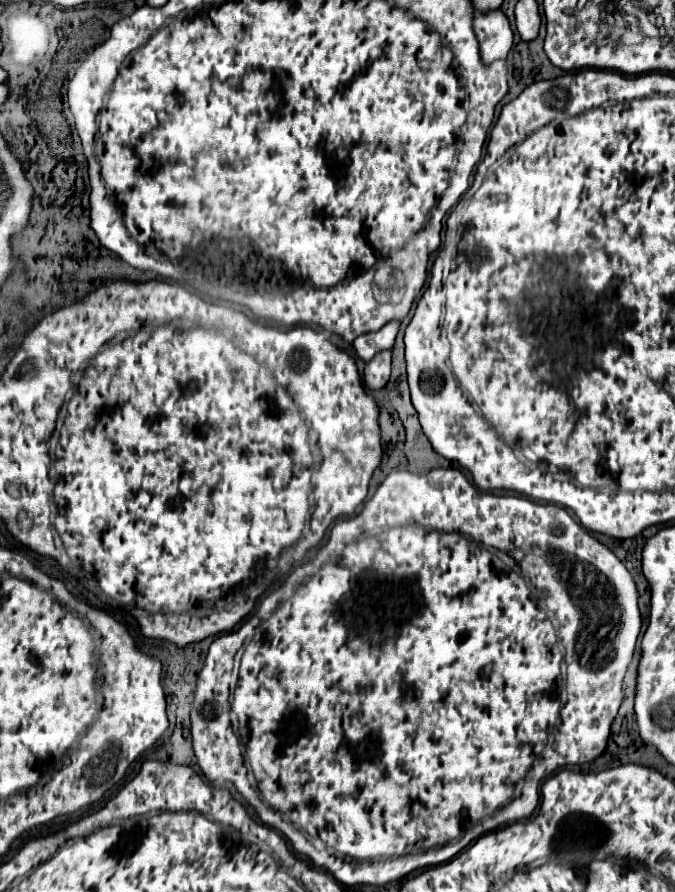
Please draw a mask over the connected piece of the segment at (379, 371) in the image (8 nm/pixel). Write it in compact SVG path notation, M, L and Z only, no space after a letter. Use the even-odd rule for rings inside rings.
M390 352L376 354L364 368L364 384L370 390L380 390L390 378Z

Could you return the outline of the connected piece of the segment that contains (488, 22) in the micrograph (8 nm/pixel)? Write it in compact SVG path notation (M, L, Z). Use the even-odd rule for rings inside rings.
M474 8L472 24L474 34L480 42L480 56L484 62L490 64L492 60L508 56L508 50L512 48L512 30L502 8L490 12L480 12Z

